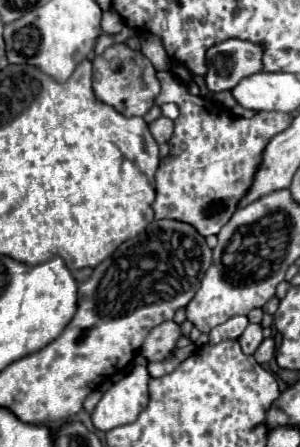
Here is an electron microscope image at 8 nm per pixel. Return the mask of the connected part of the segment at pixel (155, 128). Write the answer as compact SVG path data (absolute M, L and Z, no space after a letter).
M158 117L148 127L150 127L150 133L156 139L156 143L166 143L174 133L174 121L170 121L166 117Z

